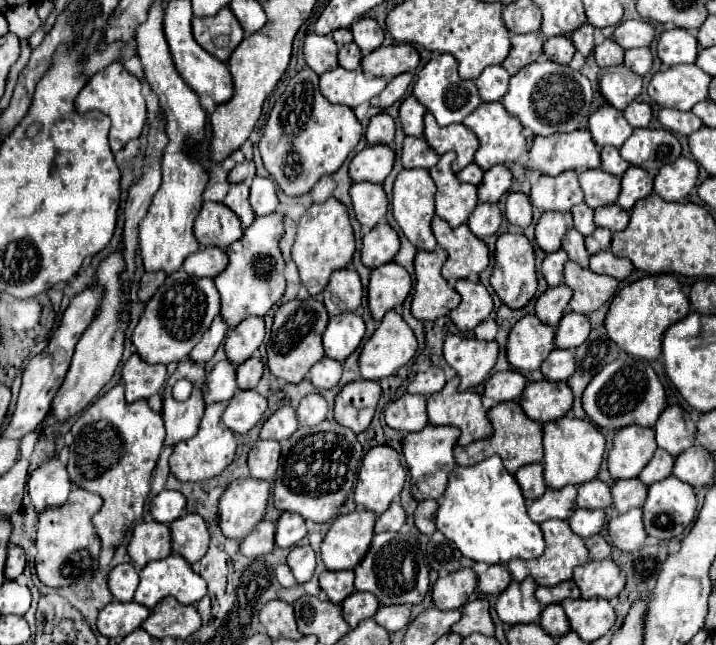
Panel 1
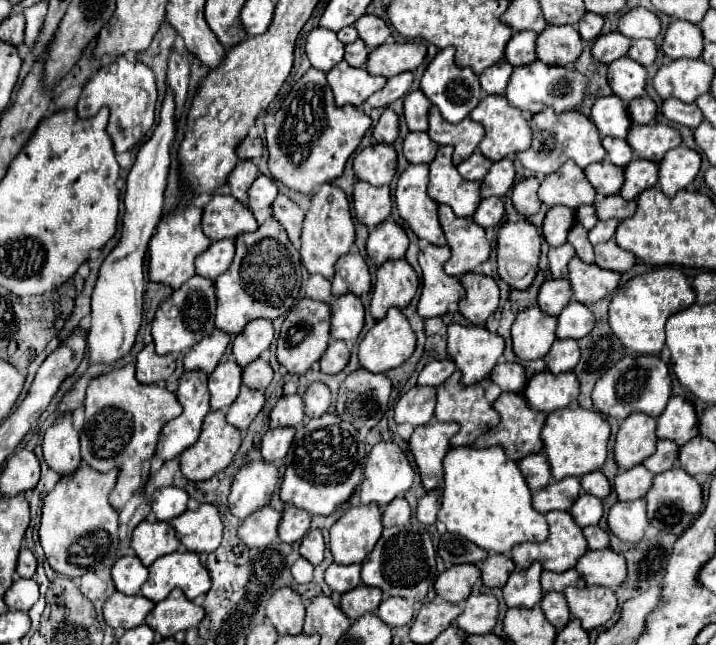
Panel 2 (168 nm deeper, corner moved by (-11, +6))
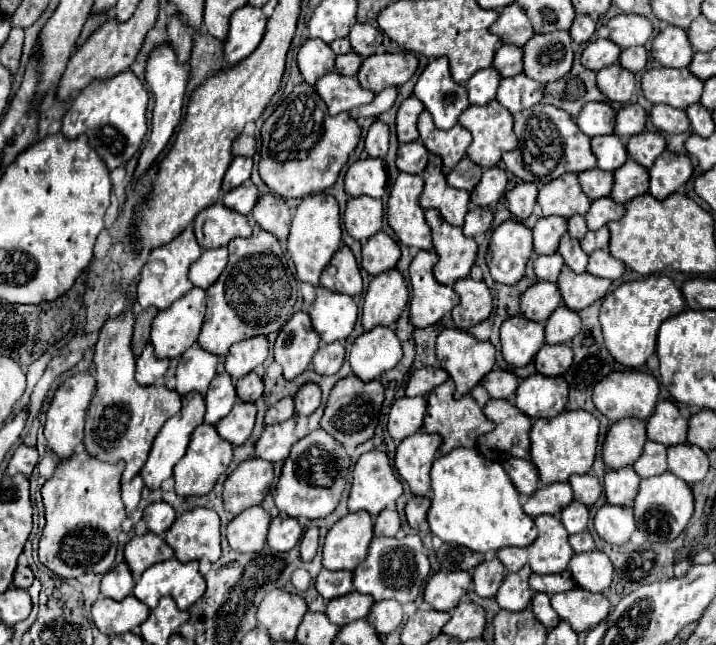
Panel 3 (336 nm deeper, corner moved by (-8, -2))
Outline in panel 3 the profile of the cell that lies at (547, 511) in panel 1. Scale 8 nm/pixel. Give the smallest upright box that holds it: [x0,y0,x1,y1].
[524,482,572,518]

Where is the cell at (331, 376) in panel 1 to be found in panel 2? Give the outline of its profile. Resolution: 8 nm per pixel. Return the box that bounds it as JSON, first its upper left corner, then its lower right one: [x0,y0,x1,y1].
[319,342,349,374]

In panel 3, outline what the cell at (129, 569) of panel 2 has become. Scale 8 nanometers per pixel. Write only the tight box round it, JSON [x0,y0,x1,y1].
[100,564,134,600]

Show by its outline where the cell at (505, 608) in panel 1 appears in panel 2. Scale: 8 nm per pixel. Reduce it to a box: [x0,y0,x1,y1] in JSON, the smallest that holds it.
[503,562,543,608]

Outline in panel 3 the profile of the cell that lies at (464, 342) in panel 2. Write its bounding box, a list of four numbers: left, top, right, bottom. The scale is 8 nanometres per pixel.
[436,328,496,398]

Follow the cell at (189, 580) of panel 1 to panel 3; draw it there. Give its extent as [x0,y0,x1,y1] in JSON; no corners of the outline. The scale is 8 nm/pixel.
[134,558,206,610]

